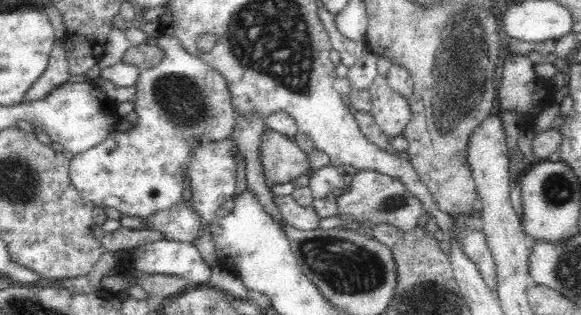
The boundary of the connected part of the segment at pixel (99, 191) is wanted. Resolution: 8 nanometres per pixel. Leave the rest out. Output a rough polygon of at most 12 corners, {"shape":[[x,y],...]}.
{"shape":[[157,37],[132,130],[69,164],[83,200],[148,218],[198,142],[232,139],[226,78]]}

